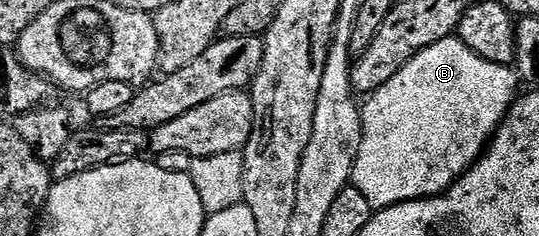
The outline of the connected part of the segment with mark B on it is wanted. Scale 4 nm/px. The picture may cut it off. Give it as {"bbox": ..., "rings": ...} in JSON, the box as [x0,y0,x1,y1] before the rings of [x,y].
{"bbox":[350,35,520,211],"rings":[[[454,35],[445,37],[443,41],[438,41],[434,45],[429,45],[427,49],[421,49],[407,65],[401,66],[393,77],[389,77],[383,85],[377,86],[369,94],[371,97],[367,99],[366,105],[364,101],[361,106],[362,138],[359,141],[354,167],[350,170],[350,181],[353,188],[358,189],[359,193],[368,199],[368,203],[374,211],[387,209],[405,201],[415,201],[421,197],[435,197],[437,193],[446,192],[482,156],[490,138],[494,135],[495,129],[516,100],[516,94],[519,92],[518,81],[520,82],[519,74],[513,68],[497,65],[480,55],[476,55],[461,39]]]}

